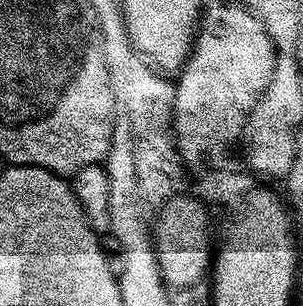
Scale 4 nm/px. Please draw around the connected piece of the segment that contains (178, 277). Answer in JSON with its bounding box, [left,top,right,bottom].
[153,193,211,289]

